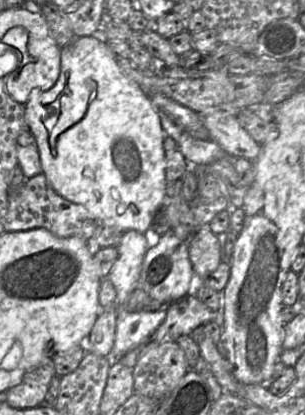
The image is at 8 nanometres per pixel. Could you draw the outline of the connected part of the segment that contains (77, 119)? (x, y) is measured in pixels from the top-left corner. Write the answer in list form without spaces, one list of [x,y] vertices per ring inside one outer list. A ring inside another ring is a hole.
[[[93,35],[75,37],[69,44],[61,47],[60,65],[60,75],[56,83],[45,91],[34,90],[25,104],[25,121],[38,146],[42,173],[58,194],[72,203],[83,205],[99,222],[123,232],[135,230],[145,233],[161,208],[166,193],[166,155],[163,141],[169,136],[161,126],[160,118],[153,109],[150,97],[135,81],[121,71],[106,43]]]

